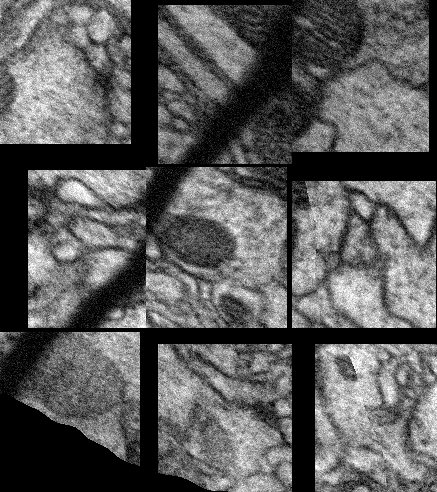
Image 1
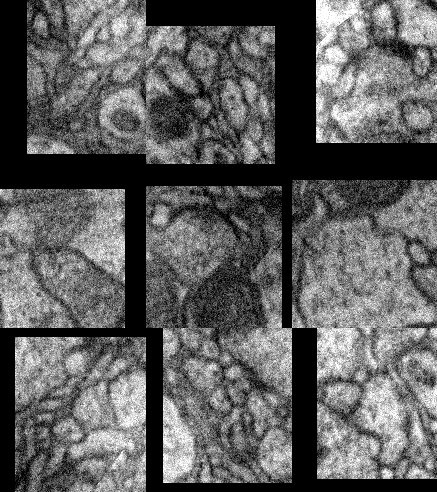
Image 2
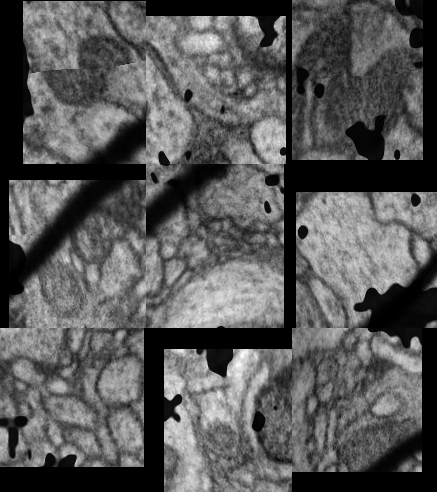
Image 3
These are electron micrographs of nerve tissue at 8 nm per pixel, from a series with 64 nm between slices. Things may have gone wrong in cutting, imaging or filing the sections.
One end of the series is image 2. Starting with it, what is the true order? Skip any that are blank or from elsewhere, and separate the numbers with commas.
2, 1, 3

